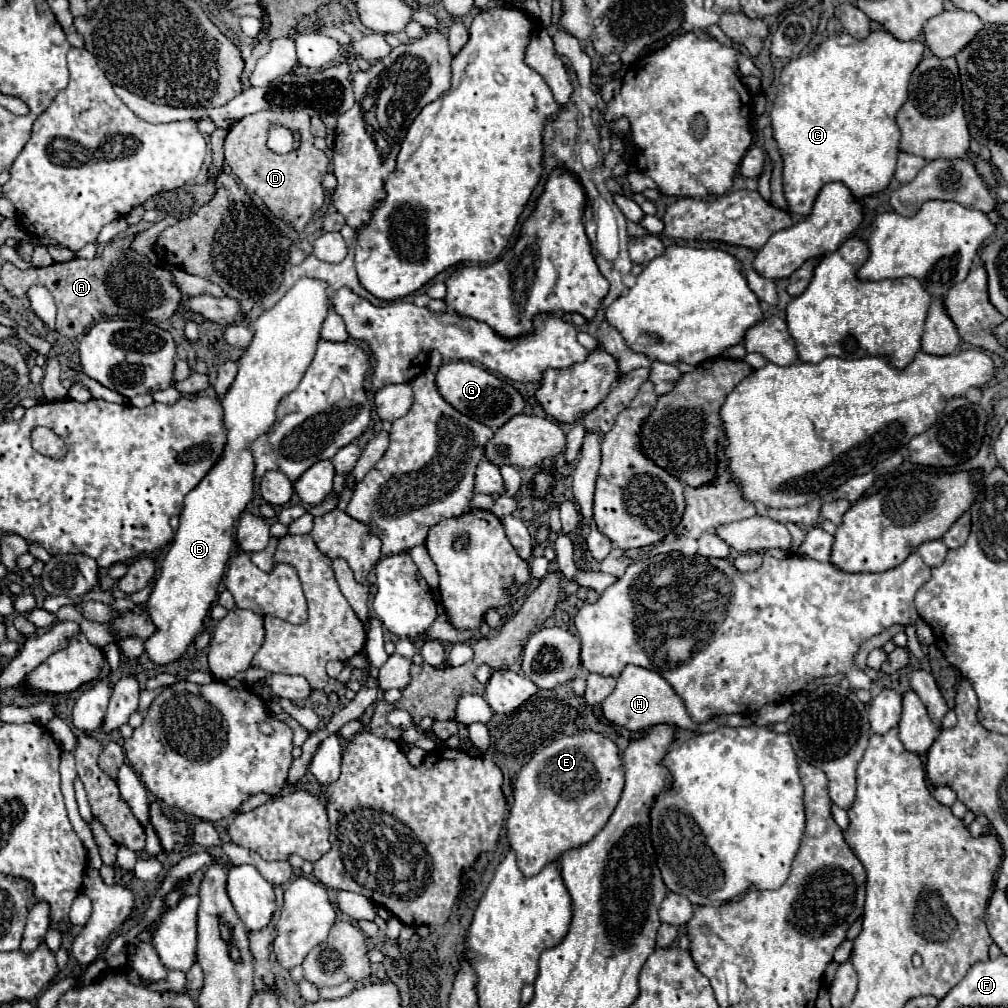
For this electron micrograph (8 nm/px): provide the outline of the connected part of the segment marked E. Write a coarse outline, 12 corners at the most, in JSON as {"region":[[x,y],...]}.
{"region":[[563,736],[519,772],[507,820],[535,876],[587,844],[623,790],[617,744]]}

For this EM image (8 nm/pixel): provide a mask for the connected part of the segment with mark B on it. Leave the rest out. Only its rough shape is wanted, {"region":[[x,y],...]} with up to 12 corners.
{"region":[[303,278],[253,322],[219,398],[223,454],[185,496],[147,600],[155,664],[185,654],[217,598],[251,444],[299,386],[327,316]]}

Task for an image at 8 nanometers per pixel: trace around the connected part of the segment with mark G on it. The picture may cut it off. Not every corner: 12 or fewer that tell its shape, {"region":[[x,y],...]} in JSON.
{"region":[[445,362],[437,388],[493,430],[525,410],[515,386],[471,362]]}

